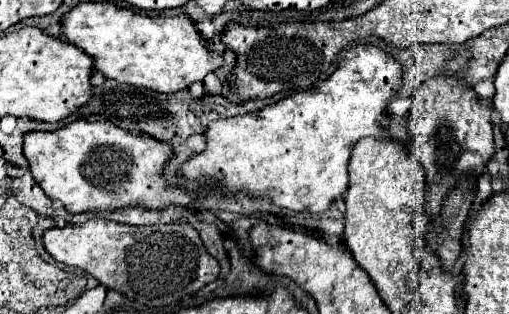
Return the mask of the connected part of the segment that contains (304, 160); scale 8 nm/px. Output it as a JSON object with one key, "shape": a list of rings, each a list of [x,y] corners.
{"shape":[[[357,44],[319,88],[287,96],[277,104],[265,106],[257,114],[211,122],[203,134],[207,142],[205,150],[189,158],[179,168],[179,174],[185,180],[207,186],[212,184],[211,180],[217,180],[227,196],[245,192],[247,196],[269,198],[273,204],[293,212],[325,212],[329,204],[347,190],[347,160],[357,140],[363,136],[387,136],[383,120],[387,116],[389,100],[401,88],[401,74],[401,64],[381,48],[373,44]]]}

